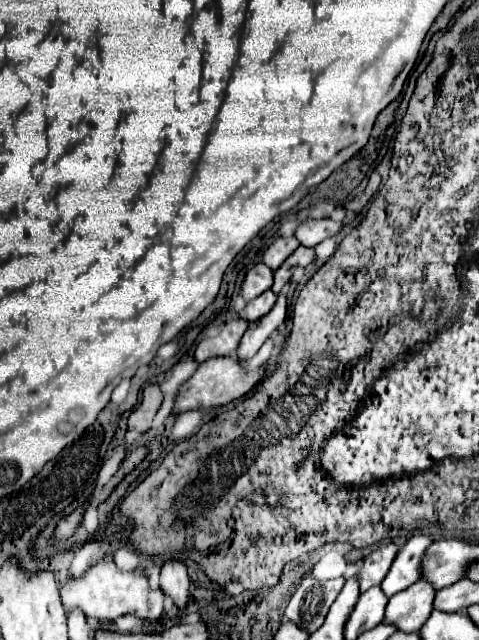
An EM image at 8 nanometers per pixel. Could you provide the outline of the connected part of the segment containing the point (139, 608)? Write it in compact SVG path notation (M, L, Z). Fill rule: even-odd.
M102 559L98 565L90 567L84 579L70 579L66 589L62 589L62 603L68 613L80 609L86 617L110 623L120 615L136 615L138 619L156 623L164 613L164 594L161 589L152 590L144 575L122 573L116 569L114 561Z

